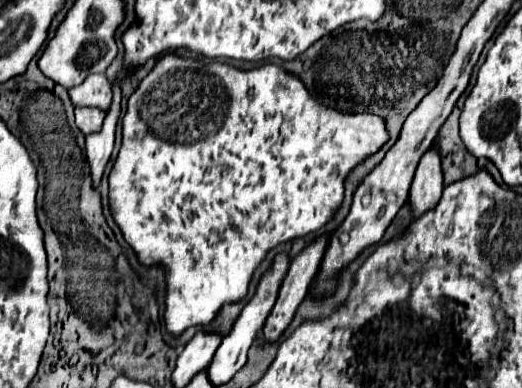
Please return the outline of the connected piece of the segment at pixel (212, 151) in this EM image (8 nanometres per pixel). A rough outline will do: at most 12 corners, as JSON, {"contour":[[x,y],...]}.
{"contour":[[165,55],[109,203],[167,331],[243,299],[389,135],[277,65]]}

